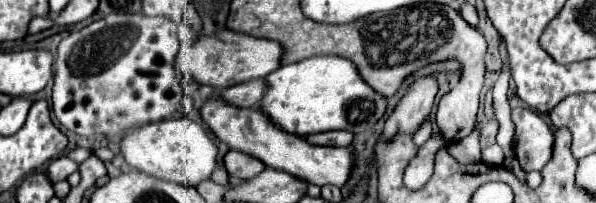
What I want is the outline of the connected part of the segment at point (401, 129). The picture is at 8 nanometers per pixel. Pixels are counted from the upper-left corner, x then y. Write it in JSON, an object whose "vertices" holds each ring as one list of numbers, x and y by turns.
{"vertices":[[434,74,418,78,410,84,406,94,398,100,394,112,388,116,384,134,414,134,418,126,428,118,430,108,434,106,434,98,438,92,438,80]]}

